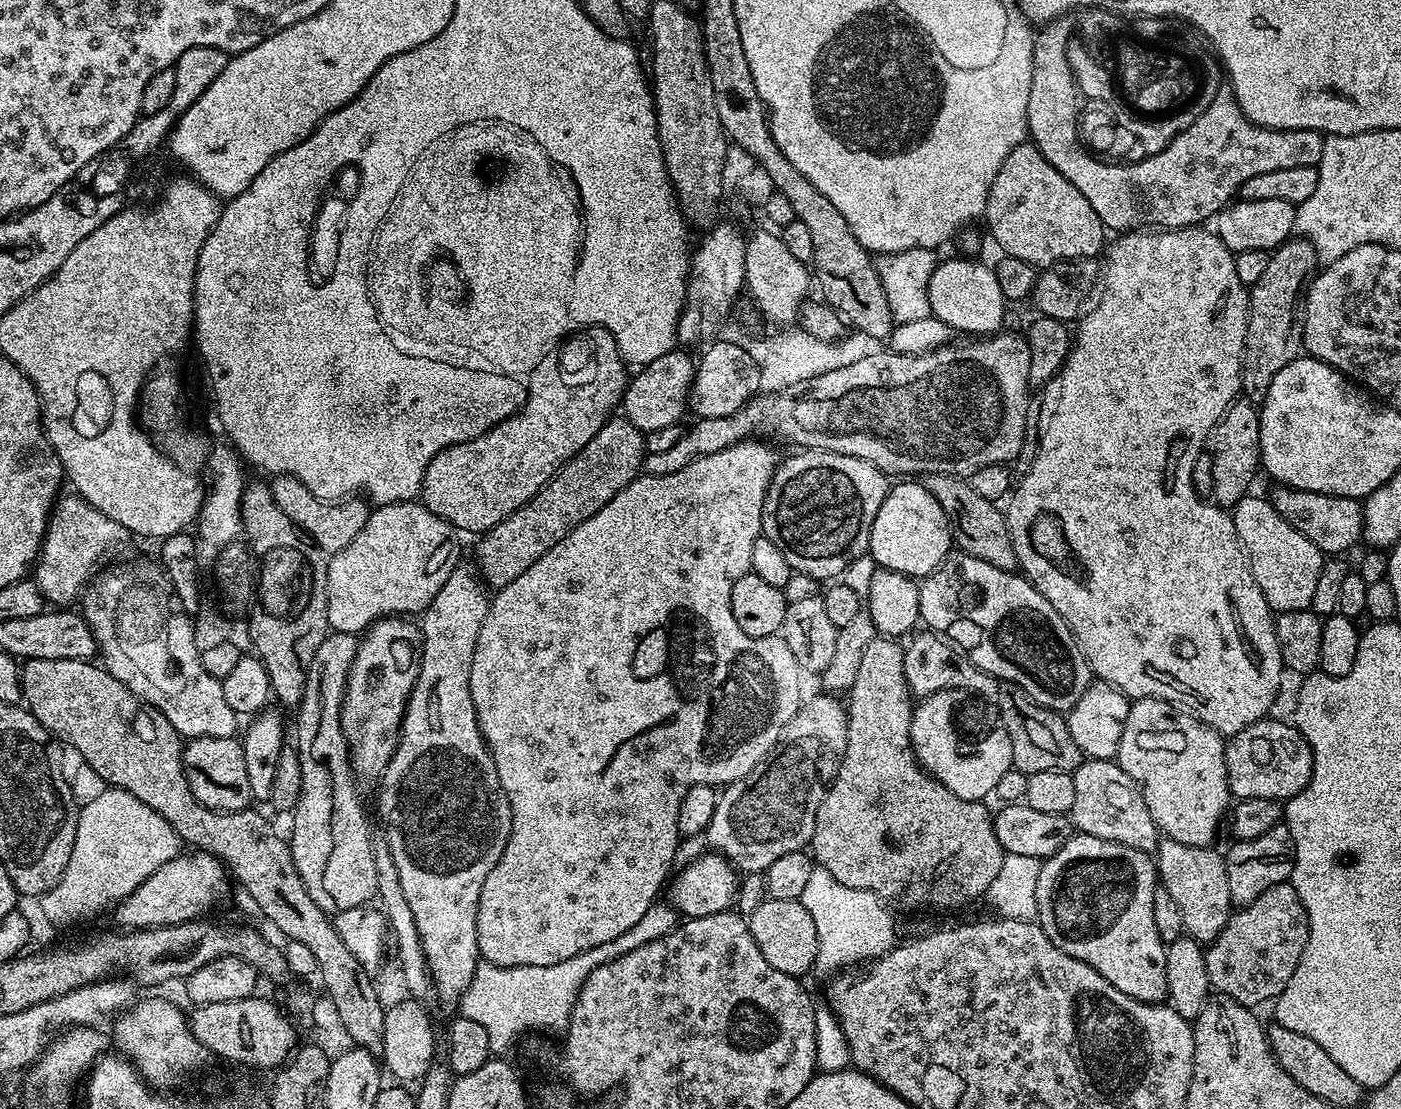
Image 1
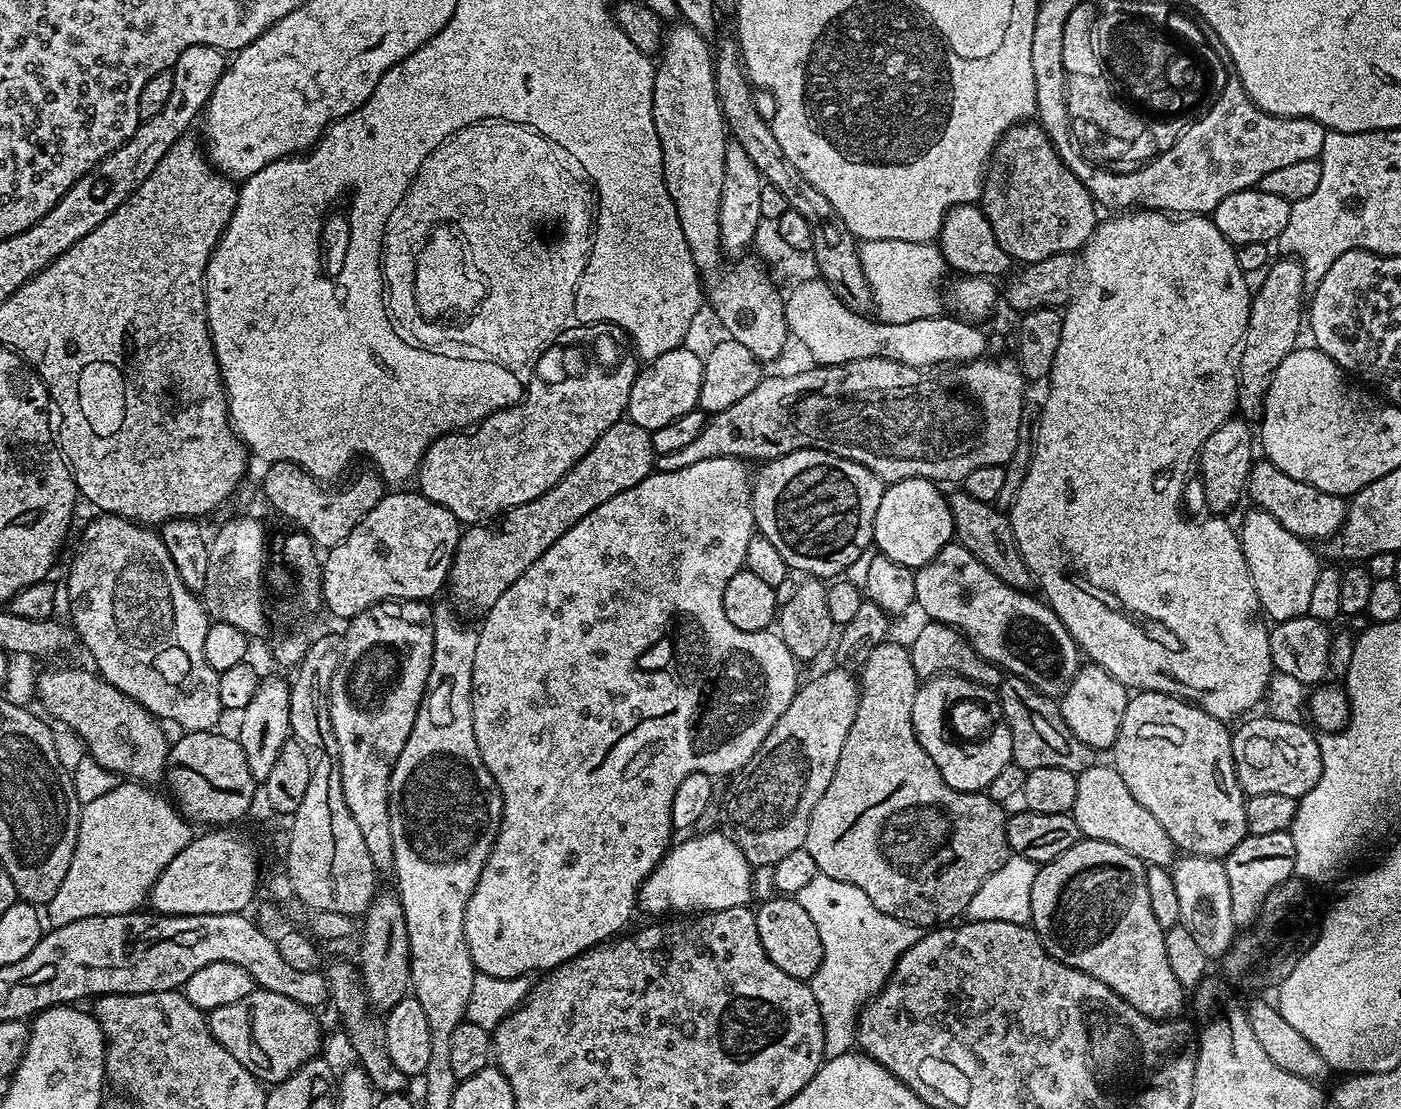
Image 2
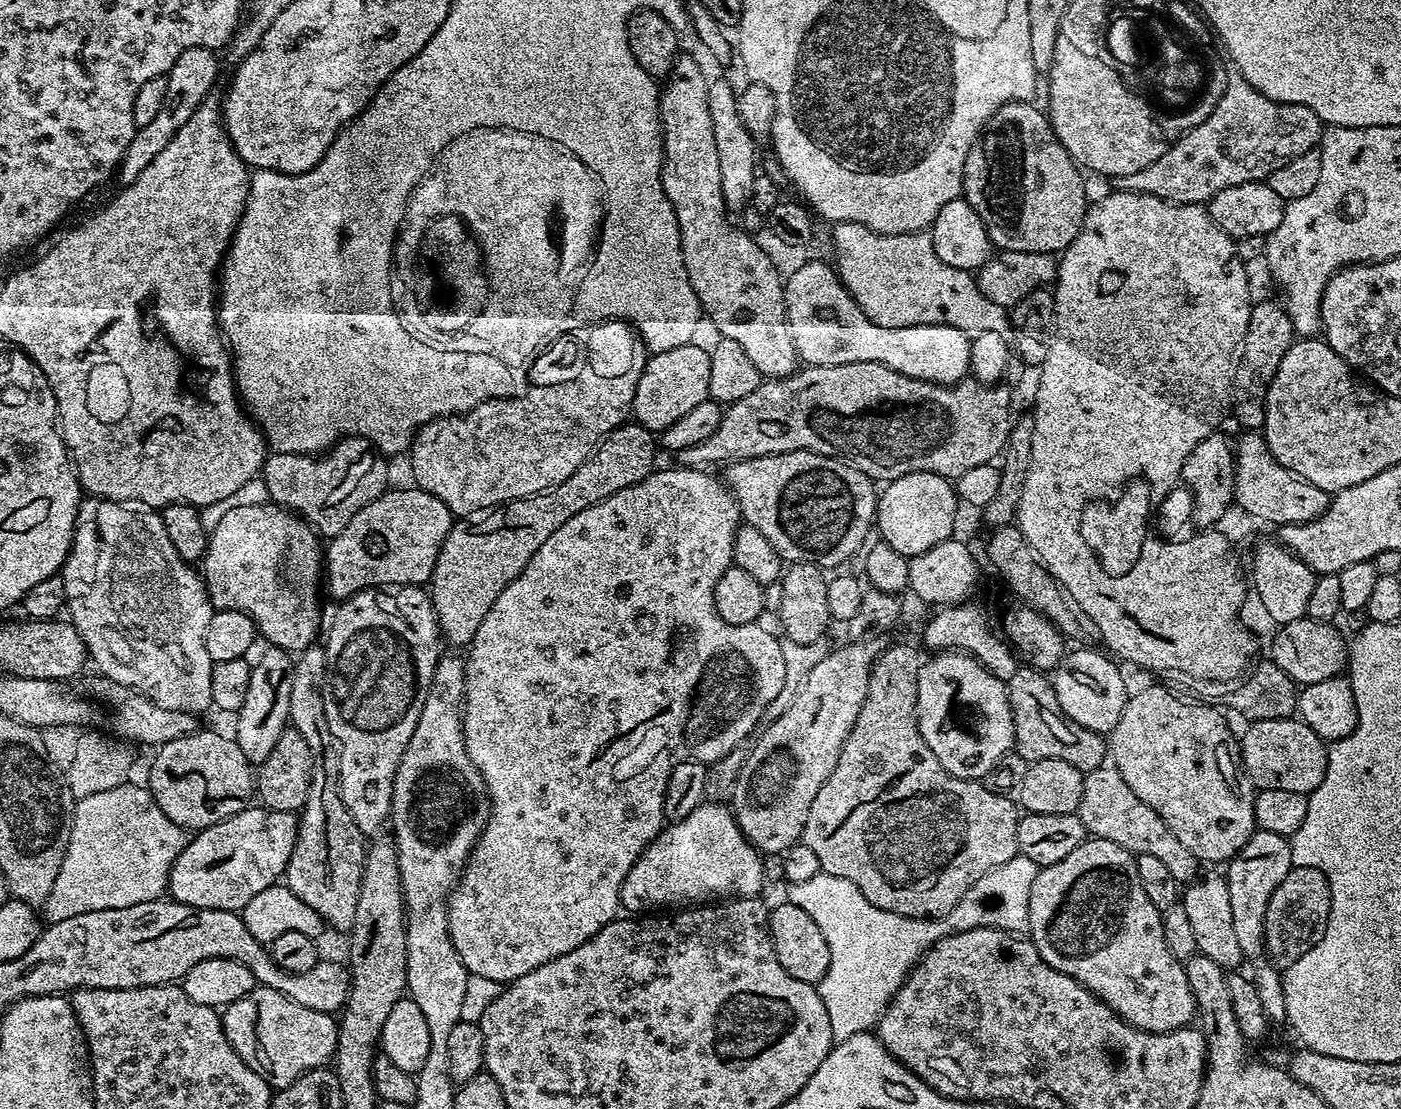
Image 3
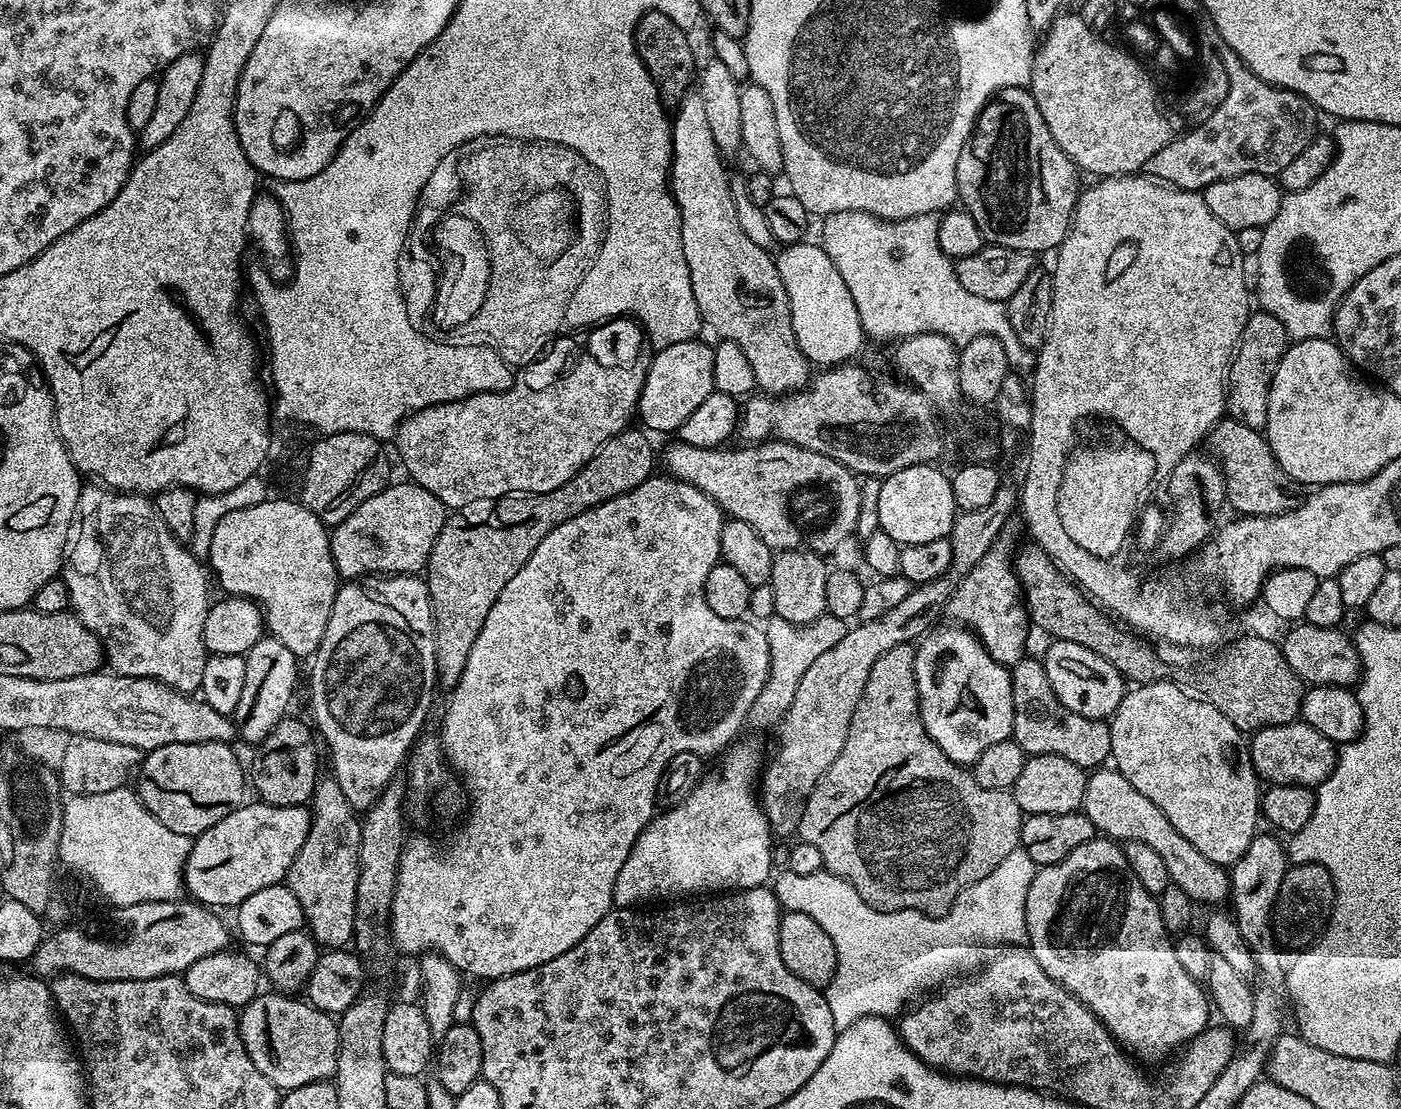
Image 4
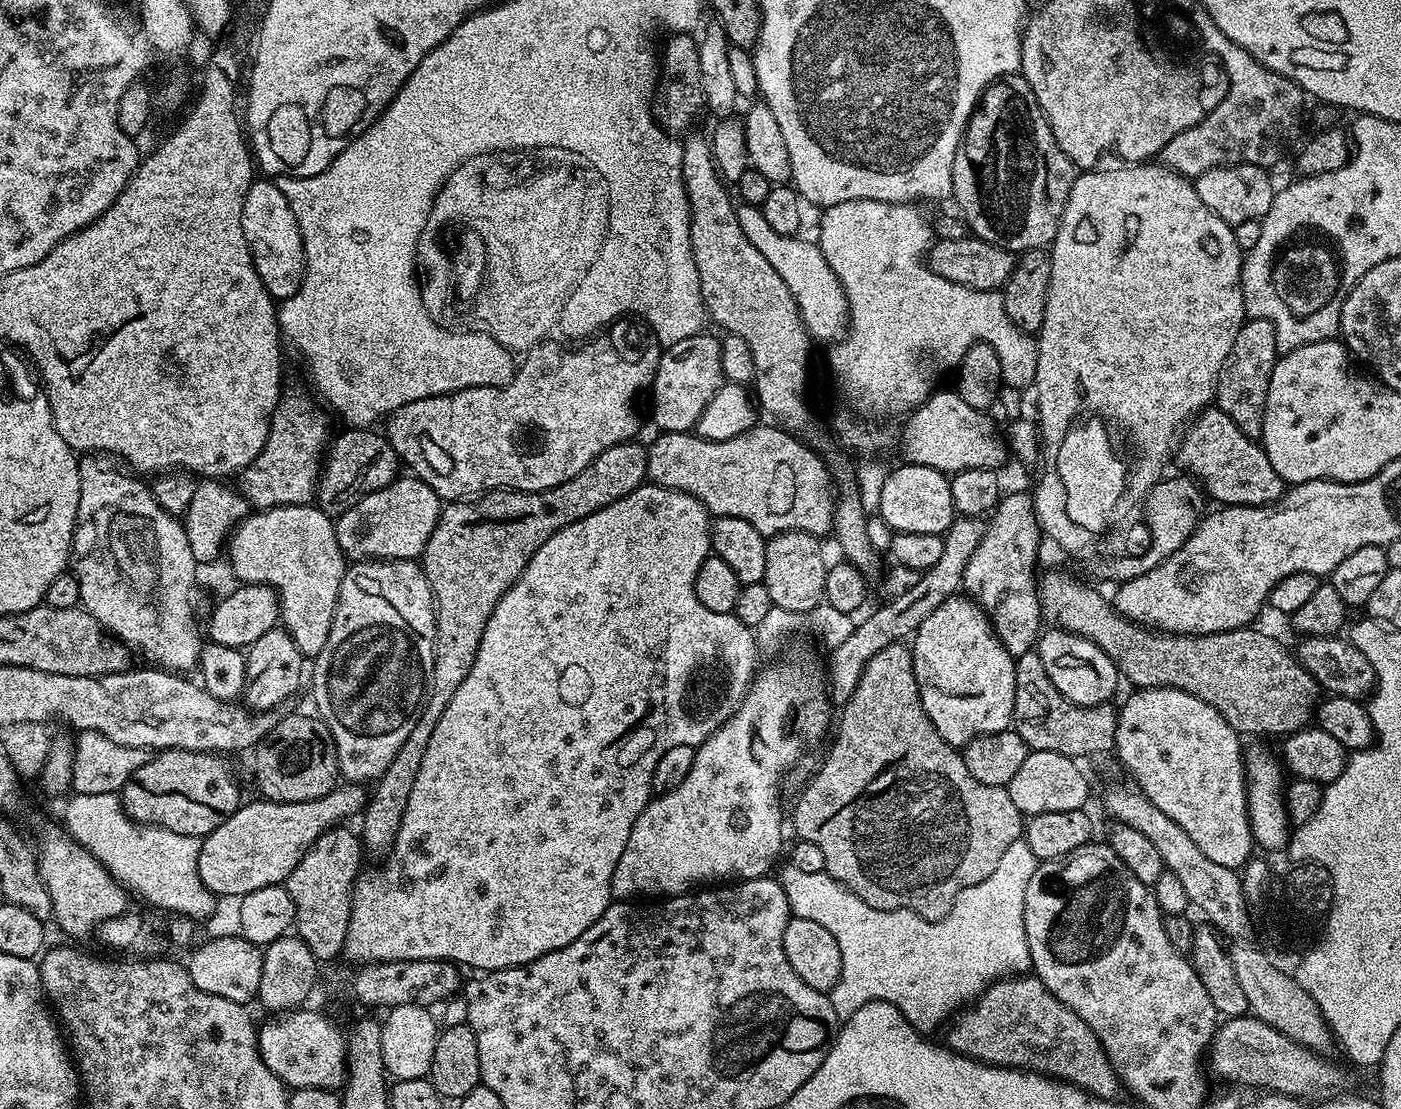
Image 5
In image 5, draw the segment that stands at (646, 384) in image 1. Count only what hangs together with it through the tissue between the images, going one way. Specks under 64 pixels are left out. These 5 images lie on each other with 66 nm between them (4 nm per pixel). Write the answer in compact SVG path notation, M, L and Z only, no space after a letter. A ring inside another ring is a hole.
M701 334L667 345L661 351L656 377L652 379L650 389L652 420L657 424L657 429L660 432L692 432L710 398L714 398L714 394L718 394L725 383L722 350L717 337Z

